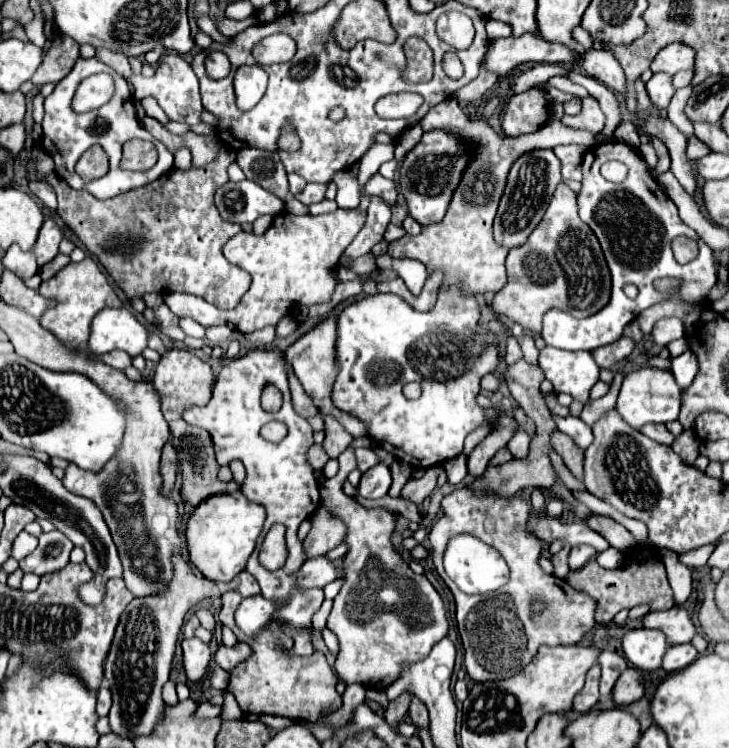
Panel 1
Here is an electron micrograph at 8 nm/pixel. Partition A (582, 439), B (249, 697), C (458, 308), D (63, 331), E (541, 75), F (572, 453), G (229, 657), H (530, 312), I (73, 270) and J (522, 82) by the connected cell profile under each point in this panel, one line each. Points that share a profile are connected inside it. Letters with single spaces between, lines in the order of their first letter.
A
B
C
D I
E J
F
G
H

